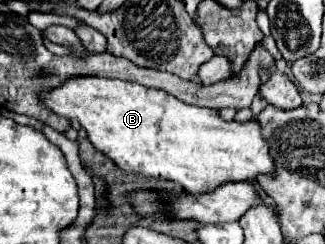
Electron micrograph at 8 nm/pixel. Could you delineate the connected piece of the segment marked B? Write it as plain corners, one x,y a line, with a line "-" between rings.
85,75
69,77
63,85
39,93
39,99
57,115
79,121
93,147
113,159
125,173
173,181
189,193
215,189
223,181
247,181
259,173
275,171
259,123
223,121
215,109
187,105
161,89

